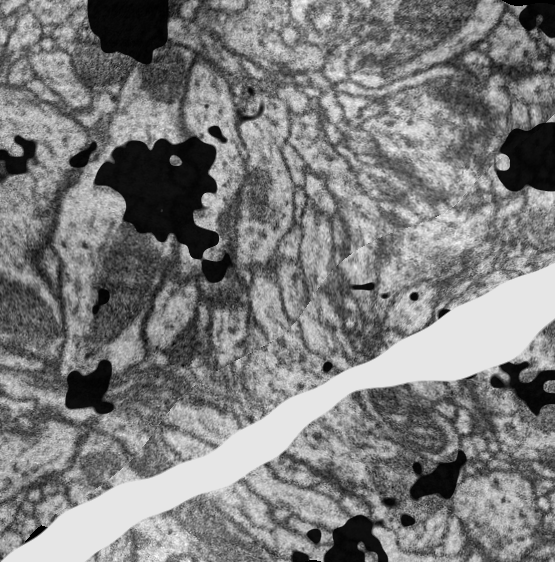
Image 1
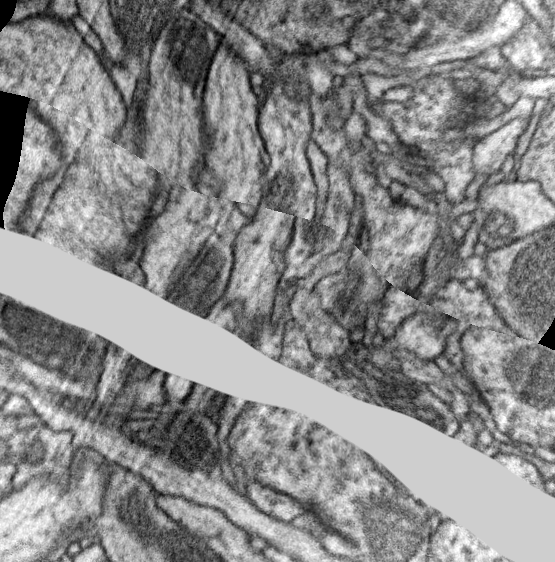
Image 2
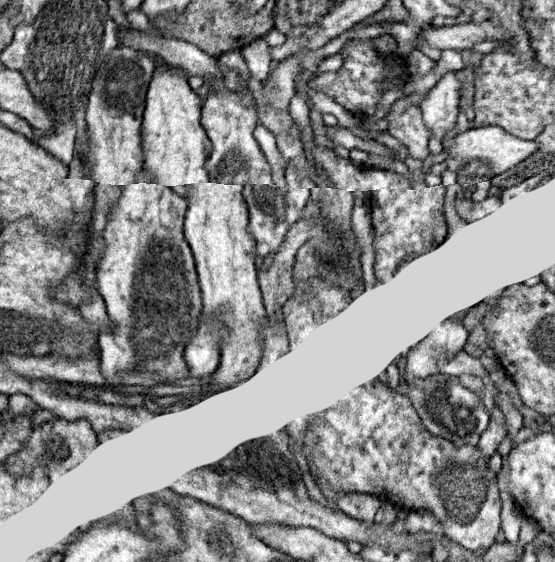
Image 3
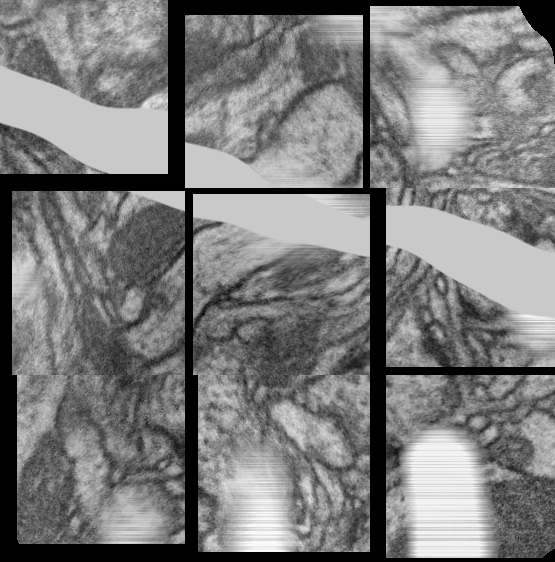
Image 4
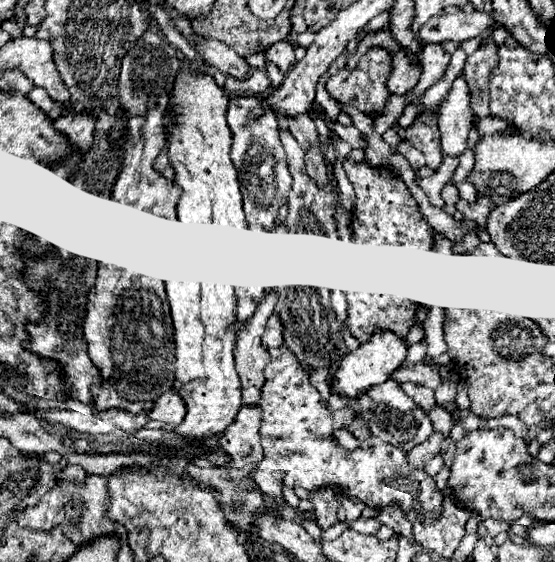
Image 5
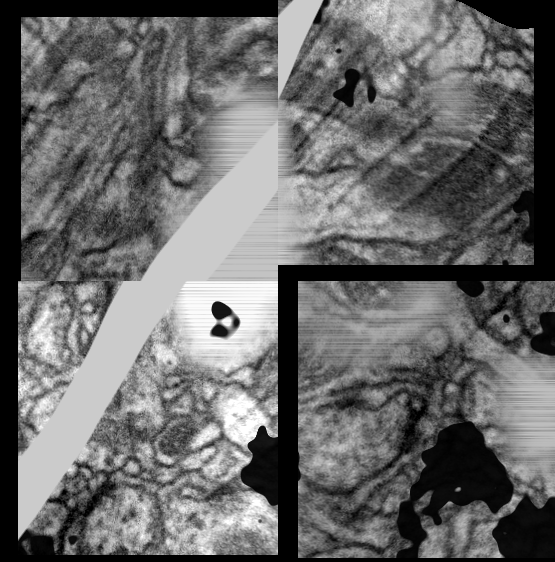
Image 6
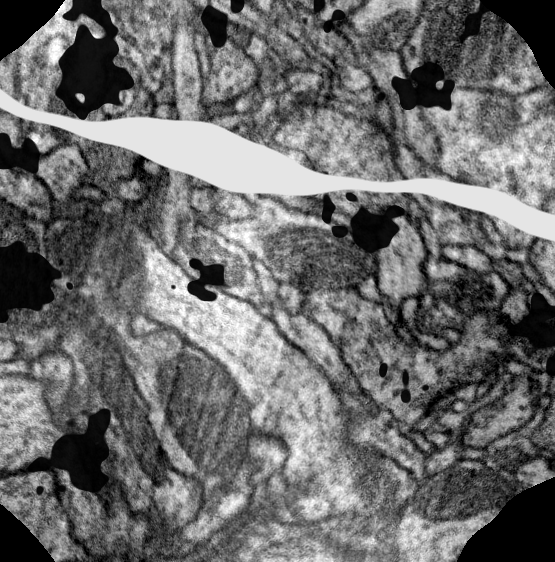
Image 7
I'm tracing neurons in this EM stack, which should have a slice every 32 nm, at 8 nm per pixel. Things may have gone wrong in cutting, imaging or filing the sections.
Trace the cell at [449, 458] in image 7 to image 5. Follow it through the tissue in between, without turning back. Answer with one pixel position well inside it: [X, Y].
[293, 537]

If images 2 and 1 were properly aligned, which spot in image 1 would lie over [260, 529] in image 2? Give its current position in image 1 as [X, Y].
[283, 498]

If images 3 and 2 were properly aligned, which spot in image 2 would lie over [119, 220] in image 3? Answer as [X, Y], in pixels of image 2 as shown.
[177, 214]

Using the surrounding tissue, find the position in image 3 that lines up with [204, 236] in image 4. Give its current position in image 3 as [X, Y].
[193, 225]

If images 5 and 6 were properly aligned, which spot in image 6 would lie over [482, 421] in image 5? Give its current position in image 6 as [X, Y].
[161, 511]

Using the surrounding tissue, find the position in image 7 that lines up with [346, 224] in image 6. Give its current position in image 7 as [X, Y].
[177, 279]

